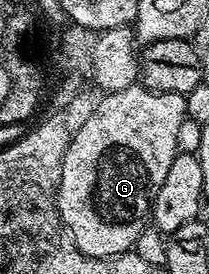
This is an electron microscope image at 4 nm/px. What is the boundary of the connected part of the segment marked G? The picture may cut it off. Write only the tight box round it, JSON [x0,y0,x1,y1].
[57,84,187,258]

